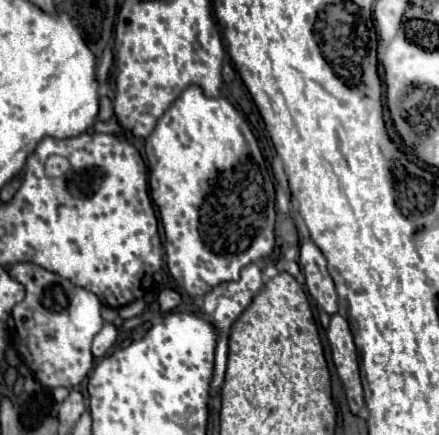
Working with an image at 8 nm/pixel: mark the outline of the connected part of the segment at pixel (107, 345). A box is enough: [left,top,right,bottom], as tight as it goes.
[91,323,117,359]

